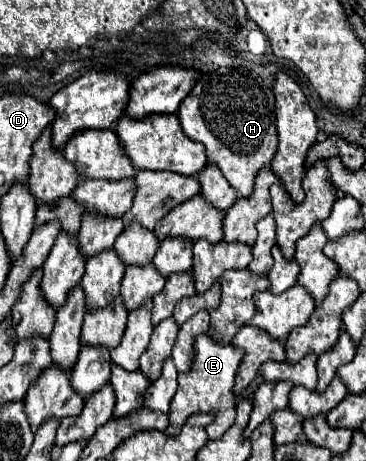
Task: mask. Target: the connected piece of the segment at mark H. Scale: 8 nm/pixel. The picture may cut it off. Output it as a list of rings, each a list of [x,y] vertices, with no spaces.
[[[219,67],[215,71],[207,71],[191,93],[179,105],[179,121],[185,135],[193,141],[199,141],[207,147],[207,161],[215,163],[225,179],[233,185],[233,189],[241,197],[249,197],[253,191],[253,181],[259,169],[267,167],[277,151],[277,129],[275,129],[275,97],[273,89],[263,85],[263,79],[247,69],[233,69],[233,67]]]

